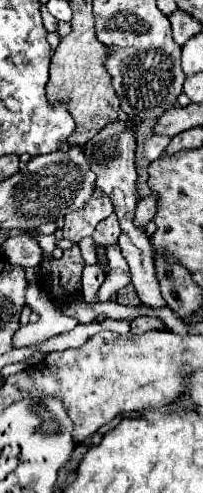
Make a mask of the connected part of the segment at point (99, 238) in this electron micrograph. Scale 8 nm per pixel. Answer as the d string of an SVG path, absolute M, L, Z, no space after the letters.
M111 214L111 218L105 218L103 222L97 224L95 232L91 234L91 238L101 244L101 246L109 246L109 244L117 244L117 238L121 234L121 228L119 228L119 220L115 214Z

